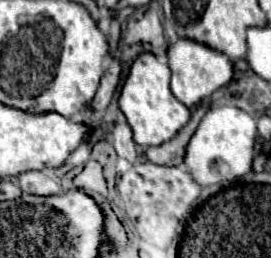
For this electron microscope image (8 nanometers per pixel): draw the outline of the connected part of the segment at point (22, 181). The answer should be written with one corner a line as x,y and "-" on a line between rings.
24,172
18,176
18,186
26,194
36,194
36,196
50,196
50,194
60,194
60,186
54,178
48,176
48,172

